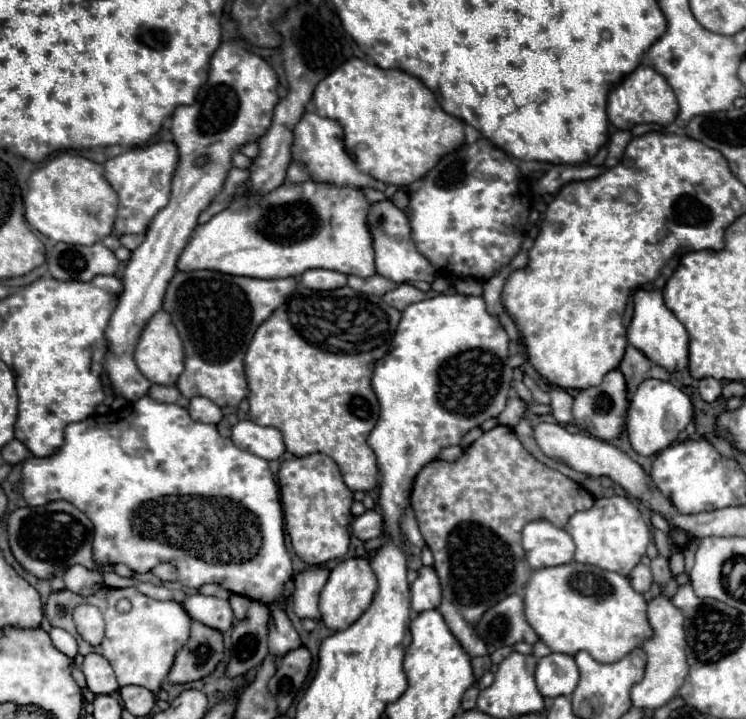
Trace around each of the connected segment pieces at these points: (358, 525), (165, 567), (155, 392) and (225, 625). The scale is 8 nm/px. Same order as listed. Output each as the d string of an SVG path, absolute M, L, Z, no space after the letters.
M365 511L363 515L355 517L351 523L351 533L357 539L375 539L383 533L383 517L377 511Z
M159 563L159 565L153 569L153 573L155 573L159 579L163 579L163 581L175 581L175 579L177 579L177 567L171 565L171 563Z
M151 385L149 397L155 401L161 401L161 403L175 403L181 407L189 405L189 399L183 397L175 385Z
M199 593L189 595L183 601L183 607L189 611L189 617L205 623L207 627L213 627L217 631L227 631L233 627L233 611L227 599L219 599L219 597L205 597Z

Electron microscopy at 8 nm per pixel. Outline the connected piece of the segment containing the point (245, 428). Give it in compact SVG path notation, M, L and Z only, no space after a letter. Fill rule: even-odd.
M247 419L239 421L231 431L231 441L239 449L249 451L265 461L275 461L285 453L281 431L277 431L275 427L261 427Z

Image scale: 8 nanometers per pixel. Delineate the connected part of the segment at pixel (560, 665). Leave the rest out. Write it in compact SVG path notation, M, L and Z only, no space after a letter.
M551 653L547 657L541 657L541 661L537 663L535 681L543 697L569 697L577 687L577 679L579 671L571 655Z

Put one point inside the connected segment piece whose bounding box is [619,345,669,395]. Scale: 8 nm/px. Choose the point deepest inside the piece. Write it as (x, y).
(636, 367)

